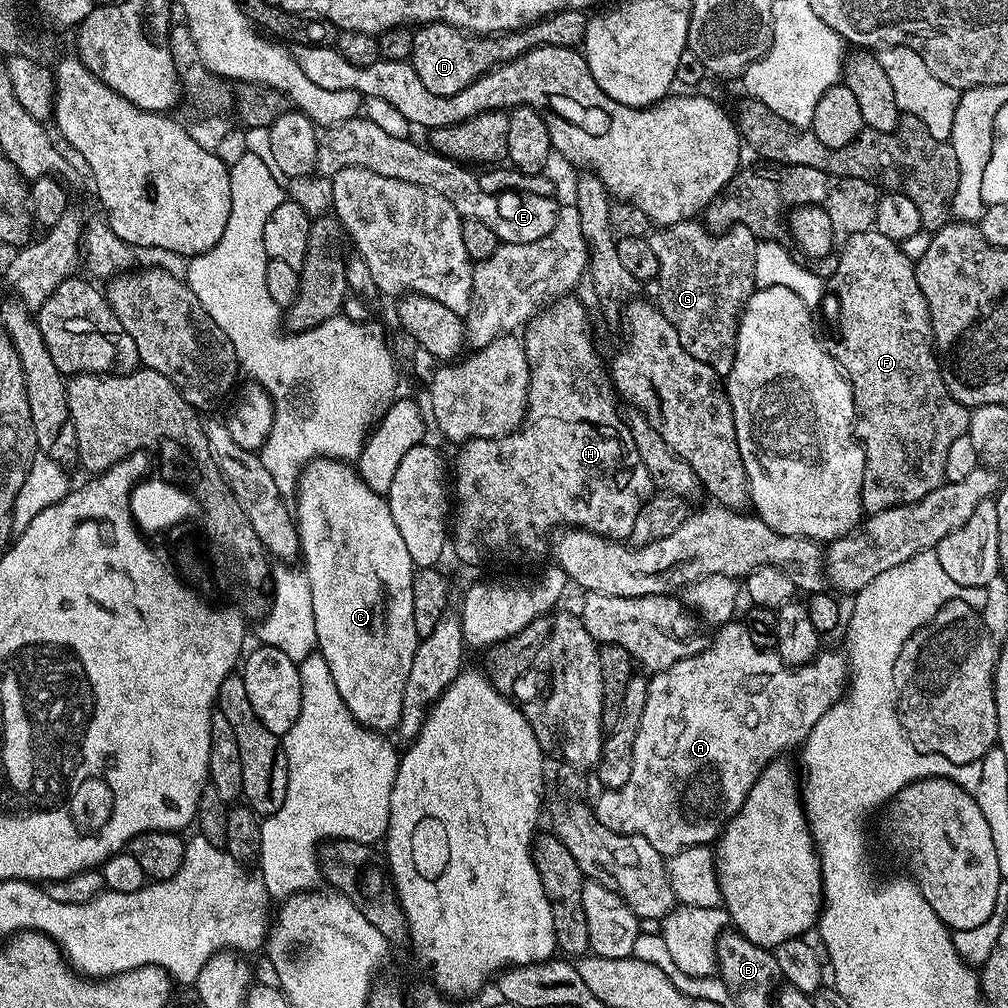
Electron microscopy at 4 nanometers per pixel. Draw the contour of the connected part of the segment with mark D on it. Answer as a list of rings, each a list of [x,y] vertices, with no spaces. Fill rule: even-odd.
[[[579,8],[556,12],[553,16],[529,23],[517,31],[499,34],[473,34],[449,24],[433,22],[413,31],[410,63],[422,86],[426,86],[430,94],[449,96],[458,94],[458,90],[466,90],[466,86],[470,86],[470,82],[474,82],[482,74],[506,62],[514,62],[531,48],[558,46],[579,49],[584,43],[587,25],[588,16]]]

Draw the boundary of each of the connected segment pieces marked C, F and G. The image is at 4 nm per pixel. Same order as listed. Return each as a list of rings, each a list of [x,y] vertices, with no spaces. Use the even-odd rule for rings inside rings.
[[[317,458],[304,465],[294,496],[294,531],[314,598],[314,630],[319,655],[326,658],[334,686],[338,686],[338,694],[342,694],[342,702],[346,702],[346,710],[350,710],[357,724],[388,734],[399,725],[406,678],[410,678],[410,666],[414,666],[416,647],[422,639],[414,626],[414,565],[406,542],[402,542],[394,526],[387,499],[370,490],[359,471],[348,464],[351,463],[340,458]]]
[[[874,230],[866,232],[853,232],[847,237],[844,249],[835,257],[836,269],[832,276],[826,280],[826,295],[822,301],[822,313],[826,319],[832,323],[832,328],[836,331],[836,345],[831,345],[830,351],[836,358],[836,363],[840,365],[840,371],[848,377],[848,385],[852,387],[854,394],[854,406],[856,407],[856,419],[854,421],[854,431],[857,440],[860,441],[864,450],[864,481],[862,482],[862,502],[865,513],[881,512],[887,508],[893,508],[899,504],[913,504],[926,494],[930,494],[934,489],[945,483],[944,471],[946,470],[946,454],[950,446],[959,436],[965,435],[968,431],[969,409],[952,397],[946,382],[940,373],[940,362],[932,343],[932,323],[930,322],[930,310],[926,306],[926,298],[916,281],[916,265],[913,257],[908,257],[903,252],[901,245],[895,240],[886,238],[886,234],[878,234]]]
[[[695,219],[665,224],[655,231],[647,239],[658,258],[660,312],[670,318],[687,352],[727,378],[734,366],[740,313],[758,287],[754,274],[758,237],[741,228],[712,232]]]

